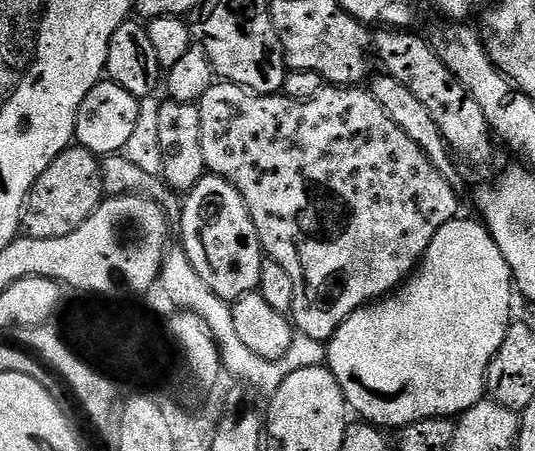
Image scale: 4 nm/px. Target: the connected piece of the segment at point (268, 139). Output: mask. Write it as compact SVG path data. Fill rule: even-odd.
M219 81L210 86L208 92L204 92L204 96L196 105L200 112L200 140L207 171L219 174L240 192L252 216L252 224L256 224L256 232L260 236L265 257L283 266L288 271L288 276L292 276L294 303L290 314L293 329L312 340L323 344L329 342L330 337L340 328L340 324L344 324L344 320L352 316L352 312L397 290L414 273L426 254L428 244L432 244L432 236L436 236L436 232L440 232L440 228L451 222L459 213L458 198L454 195L455 187L447 178L440 176L440 172L436 172L428 156L424 156L424 152L420 152L420 148L416 148L416 144L412 144L408 136L404 136L401 128L392 124L392 120L388 120L388 112L384 112L384 108L376 104L369 89L326 84L320 92L316 92L316 96L297 100L282 94L251 94L249 90L233 86L231 82Z

